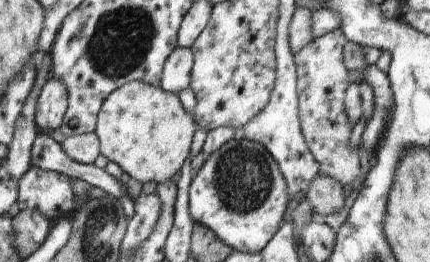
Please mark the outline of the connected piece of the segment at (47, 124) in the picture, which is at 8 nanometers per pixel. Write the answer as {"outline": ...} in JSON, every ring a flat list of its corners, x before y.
{"outline":[[50,75,37,97,35,126,38,131,58,130,62,125,67,105,65,84]]}

